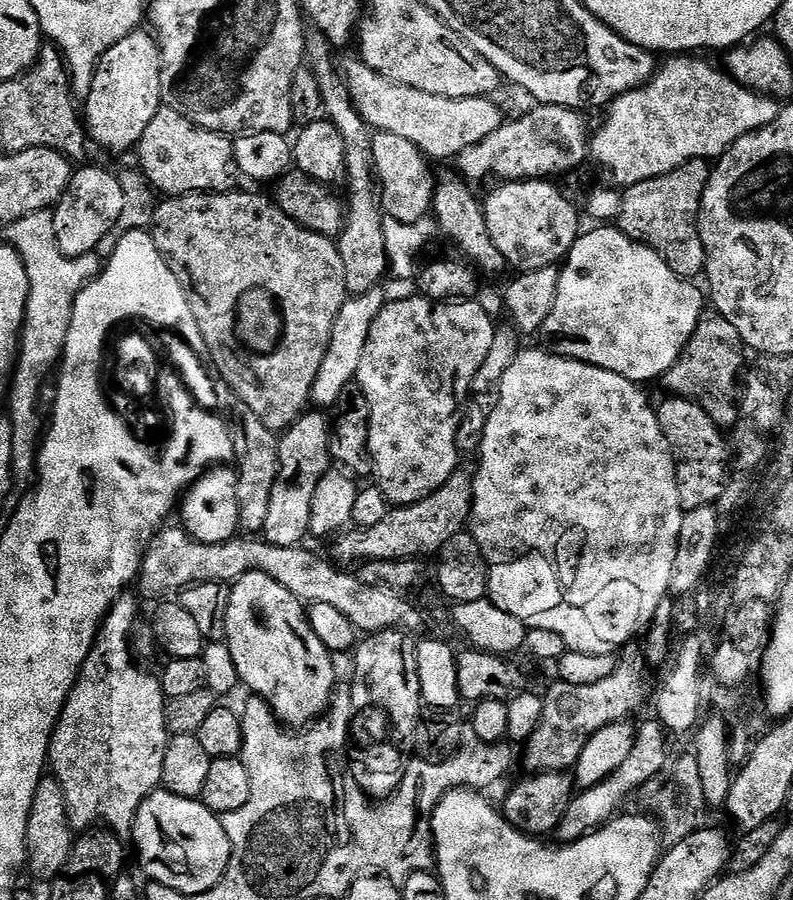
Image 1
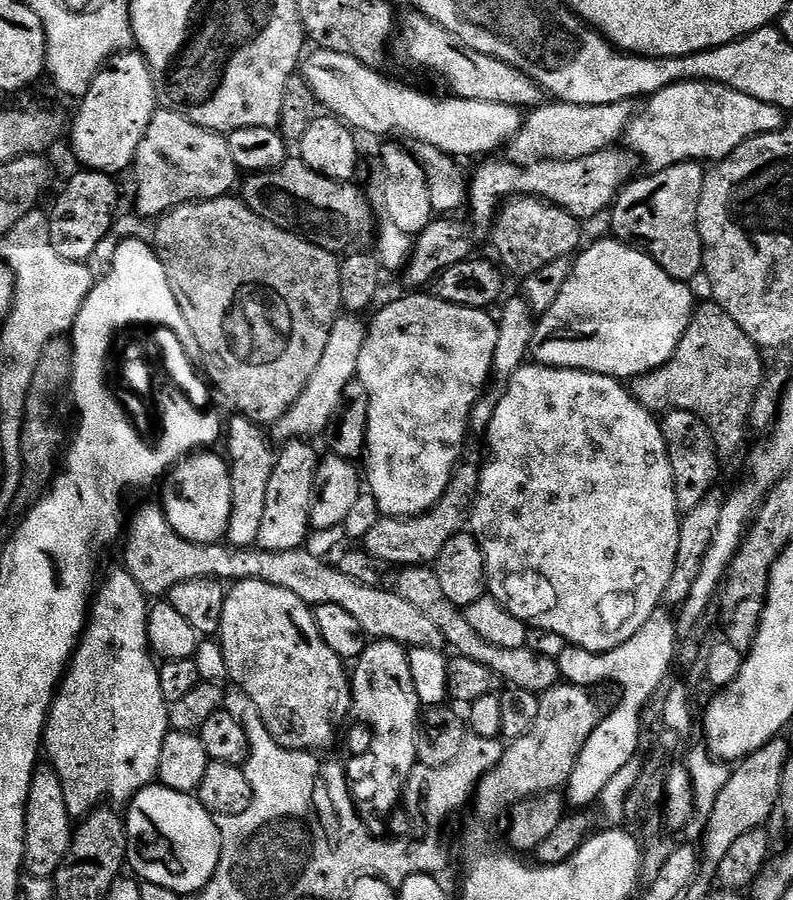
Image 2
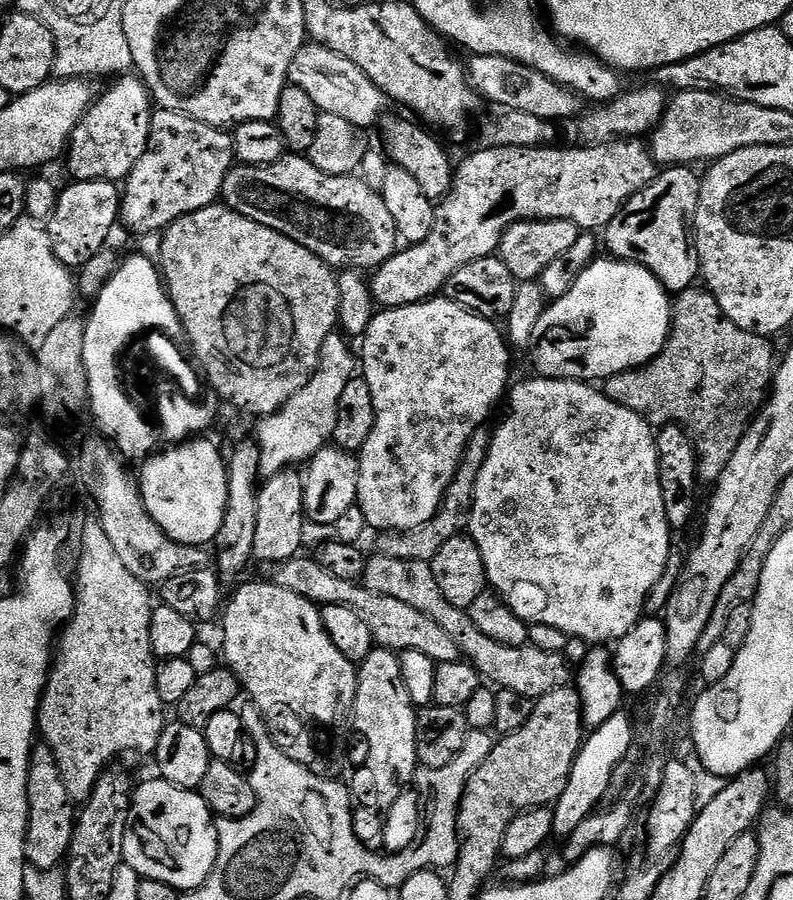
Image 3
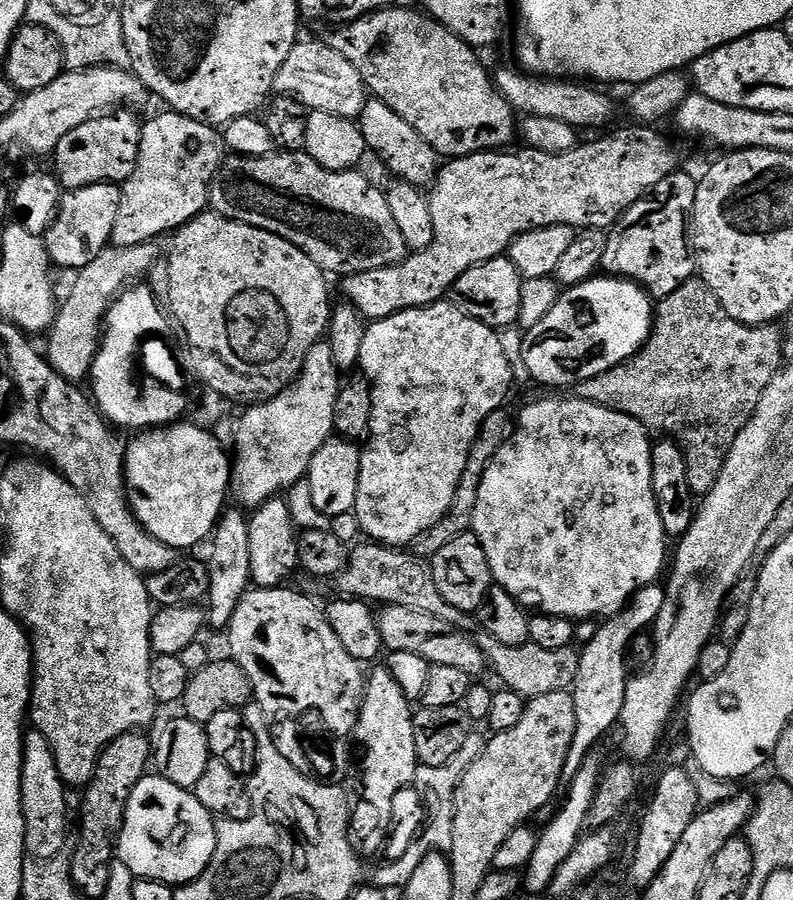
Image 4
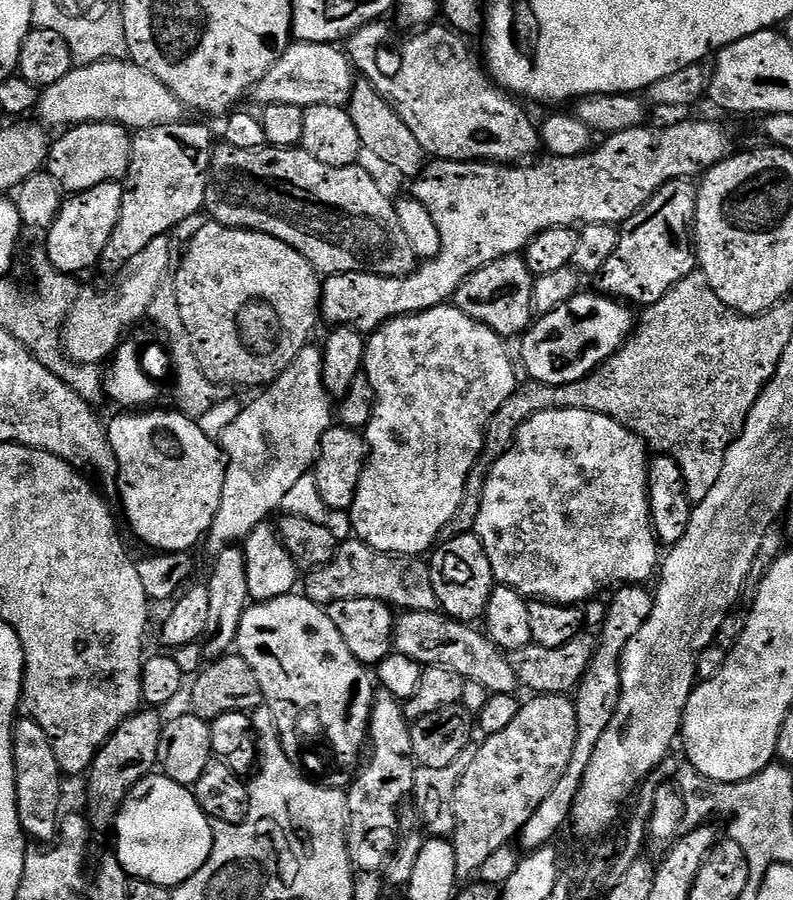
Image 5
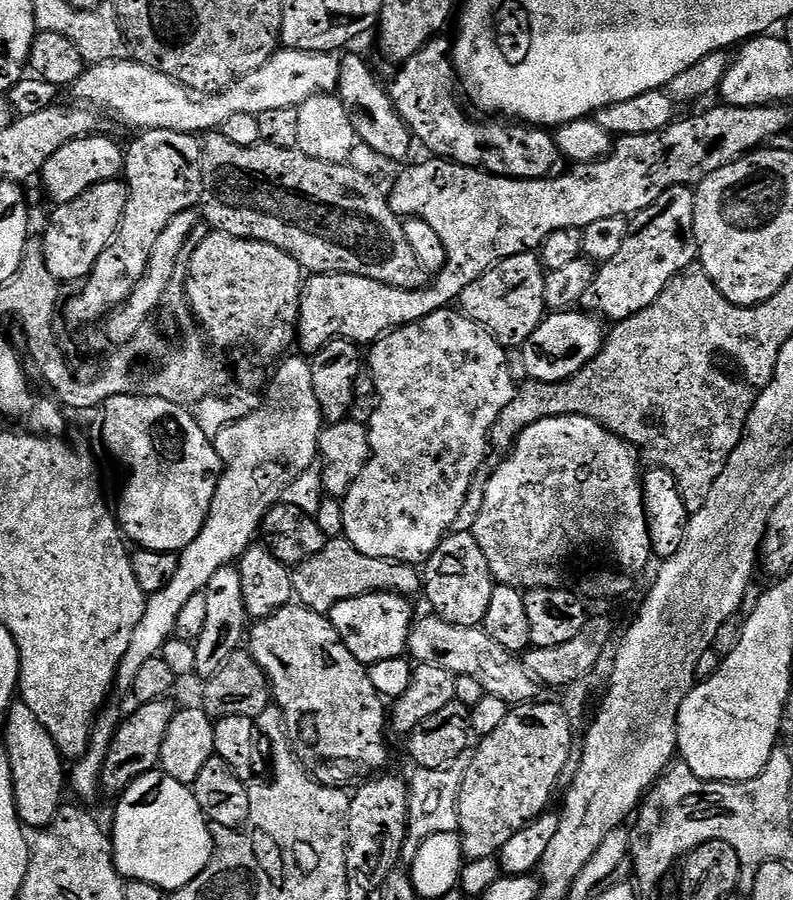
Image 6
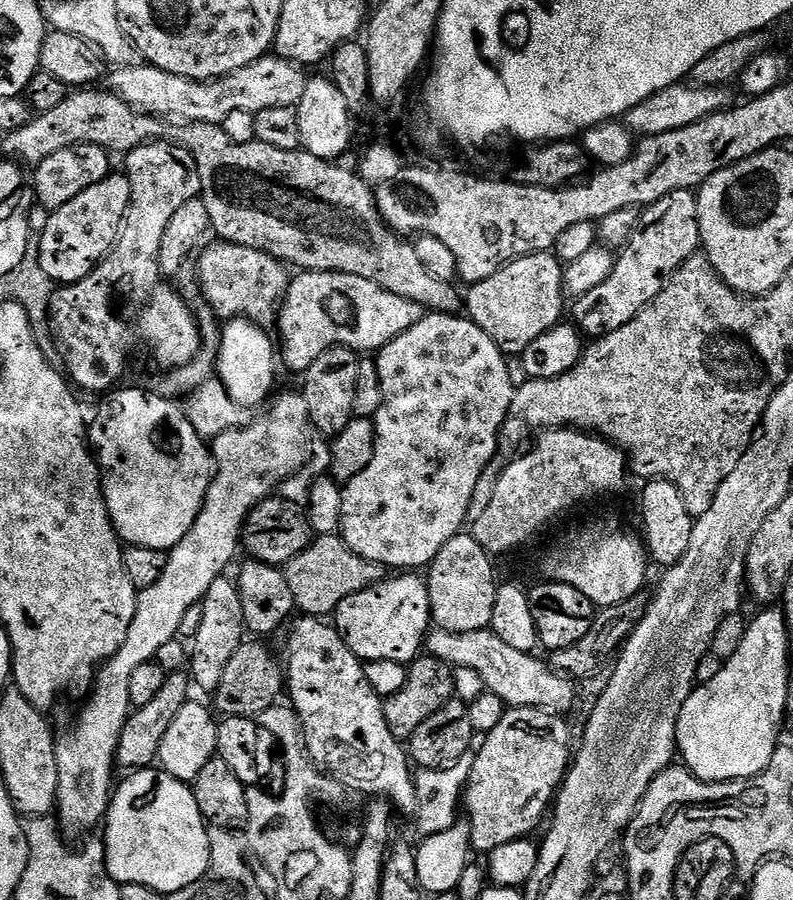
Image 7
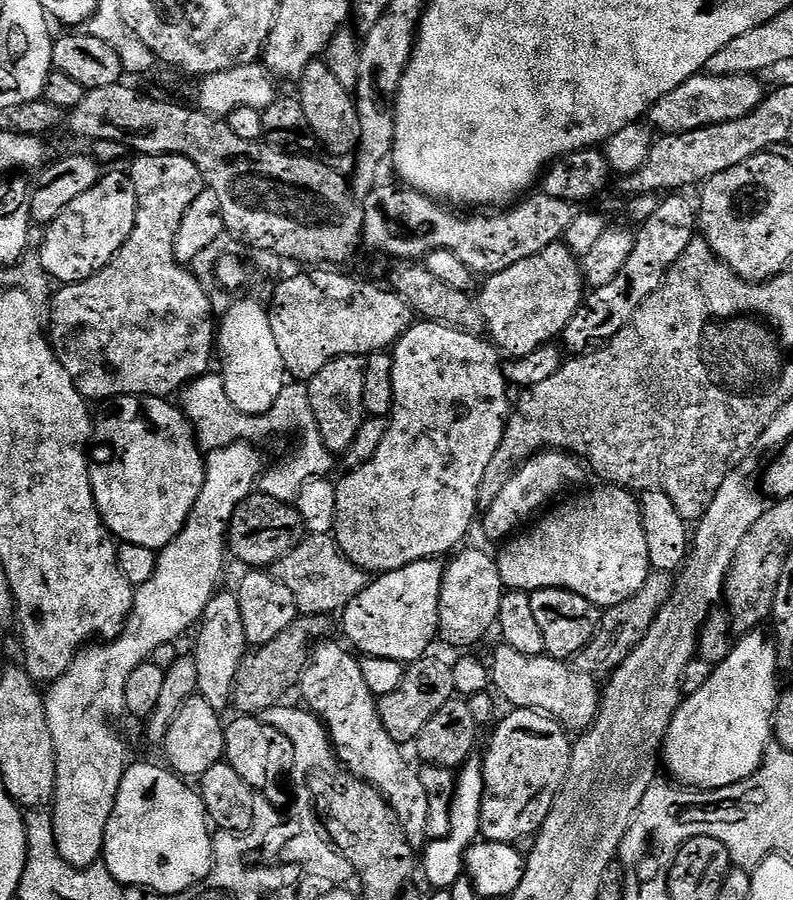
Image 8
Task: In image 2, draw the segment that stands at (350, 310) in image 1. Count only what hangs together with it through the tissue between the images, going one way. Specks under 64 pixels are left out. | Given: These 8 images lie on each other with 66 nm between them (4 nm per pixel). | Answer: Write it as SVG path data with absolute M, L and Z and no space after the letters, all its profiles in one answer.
M341 314L334 322L322 360L310 378L309 384L297 401L290 406L289 412L274 425L274 431L281 436L281 441L312 438L308 436L316 436L319 432L321 435L327 429L328 421L334 418L342 402L342 390L346 390L346 386L350 386L350 382L357 379L358 354L362 354L362 342L366 331L365 321L360 320L363 319L356 314Z

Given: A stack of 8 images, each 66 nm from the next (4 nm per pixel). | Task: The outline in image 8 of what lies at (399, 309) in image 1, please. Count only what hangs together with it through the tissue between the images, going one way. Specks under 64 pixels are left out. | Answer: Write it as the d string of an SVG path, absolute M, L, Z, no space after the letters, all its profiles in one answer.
M424 320L413 323L411 328L401 334L400 339L391 349L390 355L392 357L392 377L394 378L394 402L392 403L392 411L386 420L388 432L384 436L384 444L378 446L374 458L367 460L360 468L351 469L347 474L344 474L348 476L342 477L336 484L336 493L338 494L338 514L334 529L336 544L343 550L350 562L354 562L369 574L393 572L419 560L444 558L465 543L465 541L463 542L464 535L471 530L472 523L475 520L477 523L478 520L479 490L482 486L482 478L486 478L486 466L490 466L490 458L494 458L494 454L498 454L498 450L502 446L506 421L510 415L510 400L508 404L510 385L504 378L501 353L496 345L485 339L483 335L475 332L463 332L445 324L435 324L432 320Z

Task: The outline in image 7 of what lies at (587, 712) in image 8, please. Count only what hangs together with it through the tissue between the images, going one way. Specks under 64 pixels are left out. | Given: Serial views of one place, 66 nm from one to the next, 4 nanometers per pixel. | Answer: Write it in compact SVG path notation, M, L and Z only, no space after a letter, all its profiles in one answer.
M439 630L429 631L426 652L456 668L469 668L482 674L485 689L498 694L508 708L543 708L557 714L568 714L576 704L577 685L569 677L555 672L545 661L543 664L539 655L506 646L506 642L491 630L461 636Z

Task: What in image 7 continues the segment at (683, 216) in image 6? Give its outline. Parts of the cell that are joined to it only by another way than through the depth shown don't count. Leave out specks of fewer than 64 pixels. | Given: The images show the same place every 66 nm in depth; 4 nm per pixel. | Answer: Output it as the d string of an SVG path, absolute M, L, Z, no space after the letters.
M678 190L647 205L640 214L640 227L619 249L610 278L606 278L602 286L594 286L590 294L579 297L573 308L571 305L570 316L572 312L575 327L585 337L599 338L626 326L626 322L633 320L647 304L658 298L658 294L662 294L670 277L701 248L695 191Z

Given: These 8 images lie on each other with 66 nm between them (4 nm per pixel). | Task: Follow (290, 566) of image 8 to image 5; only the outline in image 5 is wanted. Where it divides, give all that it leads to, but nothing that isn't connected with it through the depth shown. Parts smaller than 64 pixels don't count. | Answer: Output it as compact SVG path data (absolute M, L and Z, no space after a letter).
M355 538L343 541L336 549L336 557L326 566L313 568L307 573L302 592L321 606L343 600L370 598L404 612L435 612L440 607L438 594L434 594L434 578L427 559L391 556Z

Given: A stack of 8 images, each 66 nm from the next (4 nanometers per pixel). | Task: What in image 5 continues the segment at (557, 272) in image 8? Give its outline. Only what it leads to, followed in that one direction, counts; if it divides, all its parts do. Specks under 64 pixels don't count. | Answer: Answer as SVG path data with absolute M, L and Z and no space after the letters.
M523 255L503 256L470 274L470 278L466 278L456 291L454 304L462 310L462 314L490 326L490 330L500 336L520 338L534 323L533 285L534 277Z

